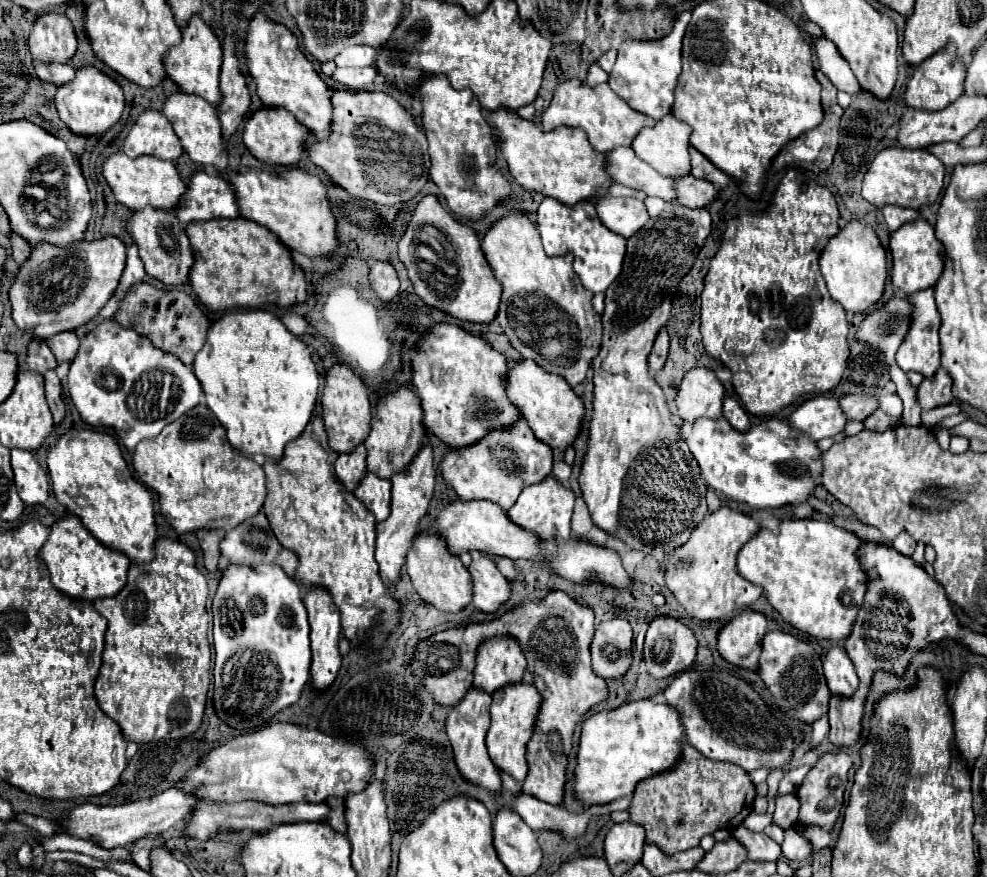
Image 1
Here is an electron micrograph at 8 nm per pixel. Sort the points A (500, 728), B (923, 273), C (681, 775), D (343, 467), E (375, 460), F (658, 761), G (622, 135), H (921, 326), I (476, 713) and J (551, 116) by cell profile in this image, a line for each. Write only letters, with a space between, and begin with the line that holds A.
A
B
C
D
E
F
G J
H
I

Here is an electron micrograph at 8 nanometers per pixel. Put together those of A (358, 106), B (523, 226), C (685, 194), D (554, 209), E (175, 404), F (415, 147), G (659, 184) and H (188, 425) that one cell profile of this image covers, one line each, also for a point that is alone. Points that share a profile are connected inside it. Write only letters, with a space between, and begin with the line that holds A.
A F
B
C
D
E
G
H

